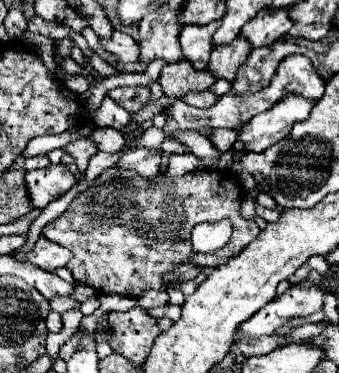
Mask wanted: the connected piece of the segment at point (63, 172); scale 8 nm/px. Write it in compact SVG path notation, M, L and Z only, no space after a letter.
M51 164L45 170L25 172L25 188L33 208L45 208L51 200L63 196L75 184L75 176L63 164Z

